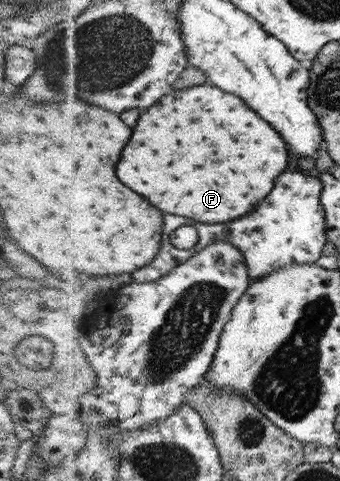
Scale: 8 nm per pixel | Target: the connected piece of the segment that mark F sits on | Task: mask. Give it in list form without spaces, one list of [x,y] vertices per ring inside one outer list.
[[[204,83],[175,91],[142,115],[134,133],[134,143],[130,143],[120,163],[122,181],[150,199],[158,209],[200,223],[228,223],[254,211],[276,189],[278,177],[288,169],[290,157],[284,137],[244,99],[224,93],[220,87]]]

